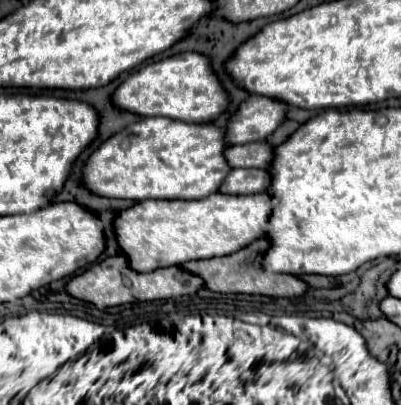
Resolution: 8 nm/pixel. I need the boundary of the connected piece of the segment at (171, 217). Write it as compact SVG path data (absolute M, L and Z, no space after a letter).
M212 193L194 201L140 201L122 209L114 217L114 237L138 273L158 267L180 265L192 259L210 259L230 255L254 239L264 237L264 225L270 215L270 197L258 195L222 195Z

